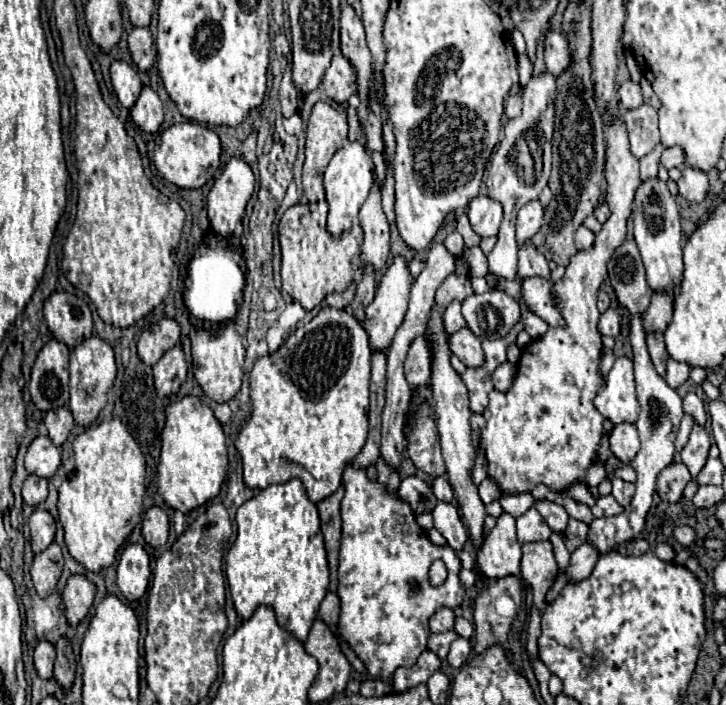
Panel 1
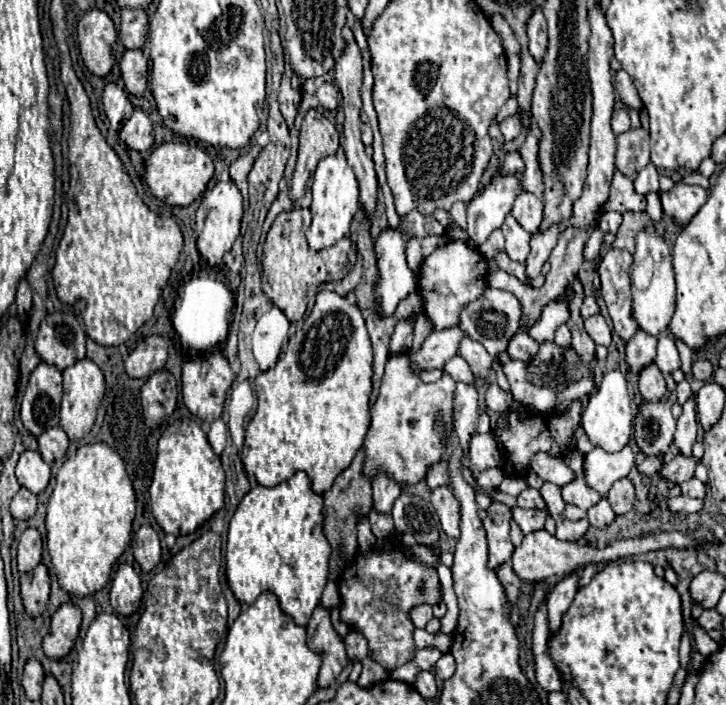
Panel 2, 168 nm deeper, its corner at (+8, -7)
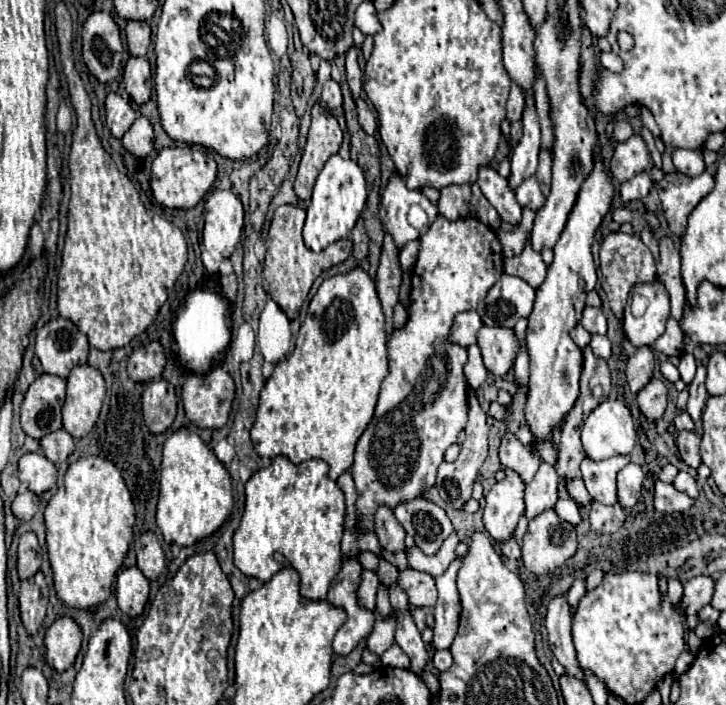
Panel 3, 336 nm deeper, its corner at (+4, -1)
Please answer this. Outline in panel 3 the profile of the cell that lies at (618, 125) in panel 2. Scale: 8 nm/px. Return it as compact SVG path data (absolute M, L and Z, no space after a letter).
M618 119L616 123L614 123L614 139L616 141L626 141L628 137L632 137L634 135L634 129L630 127L630 123L626 121L626 119Z

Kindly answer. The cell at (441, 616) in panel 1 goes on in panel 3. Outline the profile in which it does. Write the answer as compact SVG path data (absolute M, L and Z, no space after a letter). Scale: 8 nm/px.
M406 569L400 571L398 577L398 585L406 591L408 601L412 607L430 607L436 605L436 587L434 587L434 579L422 571L414 571L414 569Z

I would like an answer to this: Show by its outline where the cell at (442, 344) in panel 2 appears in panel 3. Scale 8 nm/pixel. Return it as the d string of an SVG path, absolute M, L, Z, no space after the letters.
M476 311L458 313L454 317L454 325L452 325L452 333L450 333L448 341L452 341L452 345L468 347L468 345L476 343L476 333L480 327L482 327L482 321Z

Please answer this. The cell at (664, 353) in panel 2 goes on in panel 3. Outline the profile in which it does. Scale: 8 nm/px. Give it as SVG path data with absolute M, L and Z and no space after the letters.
M672 317L668 319L664 335L660 335L652 347L666 357L680 357L680 353L684 353L684 333Z

